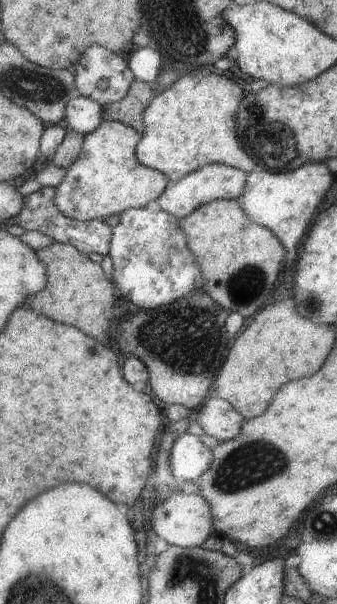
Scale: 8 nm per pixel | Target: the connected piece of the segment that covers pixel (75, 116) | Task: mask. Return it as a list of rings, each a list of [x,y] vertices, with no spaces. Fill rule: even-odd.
[[[80,94],[67,104],[63,124],[66,128],[76,130],[84,135],[92,133],[103,121],[103,107],[104,105],[100,102]]]

